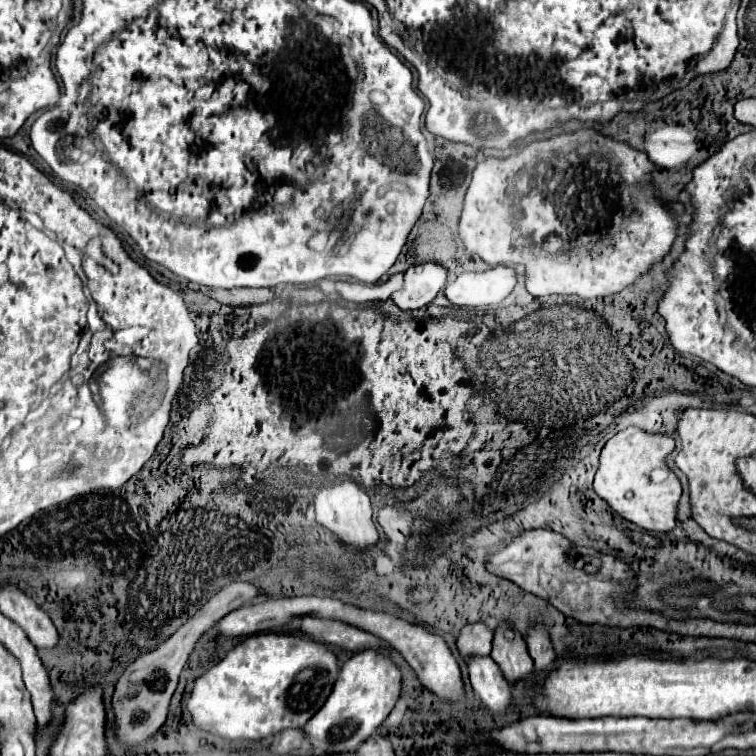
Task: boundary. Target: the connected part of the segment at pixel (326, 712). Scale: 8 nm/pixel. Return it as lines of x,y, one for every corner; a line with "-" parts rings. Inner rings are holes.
365,649
353,655
341,667
339,679
333,687
333,693
319,709
317,715
305,725
305,737
315,755
333,755
333,753
351,753
357,751
357,745
363,745
385,717
395,707
401,693
401,671
393,661
373,649

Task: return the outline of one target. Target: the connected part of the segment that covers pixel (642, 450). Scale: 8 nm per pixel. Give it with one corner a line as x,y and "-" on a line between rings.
637,427
619,431
601,451
601,465
593,481
593,491
633,525
655,533
671,531
675,527
675,509
681,497
681,483
665,465
665,457
673,447
675,441
647,441

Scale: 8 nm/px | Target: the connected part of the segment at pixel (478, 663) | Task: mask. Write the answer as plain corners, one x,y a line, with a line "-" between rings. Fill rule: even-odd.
473,657
467,661
473,691
491,713
505,713
511,705
511,689
499,665
491,657

